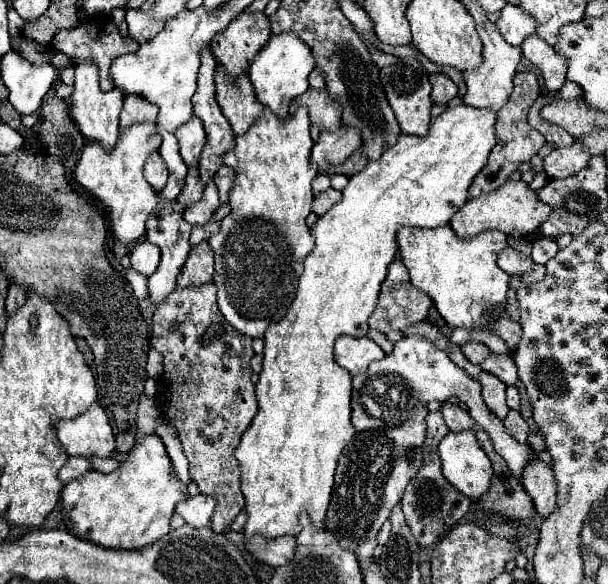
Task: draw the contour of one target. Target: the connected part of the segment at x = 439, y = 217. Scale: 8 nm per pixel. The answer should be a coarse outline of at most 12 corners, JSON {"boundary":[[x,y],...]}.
{"boundary":[[458,105],[310,229],[234,453],[244,539],[322,527],[356,433],[332,359],[402,225],[448,225],[496,143]]}

